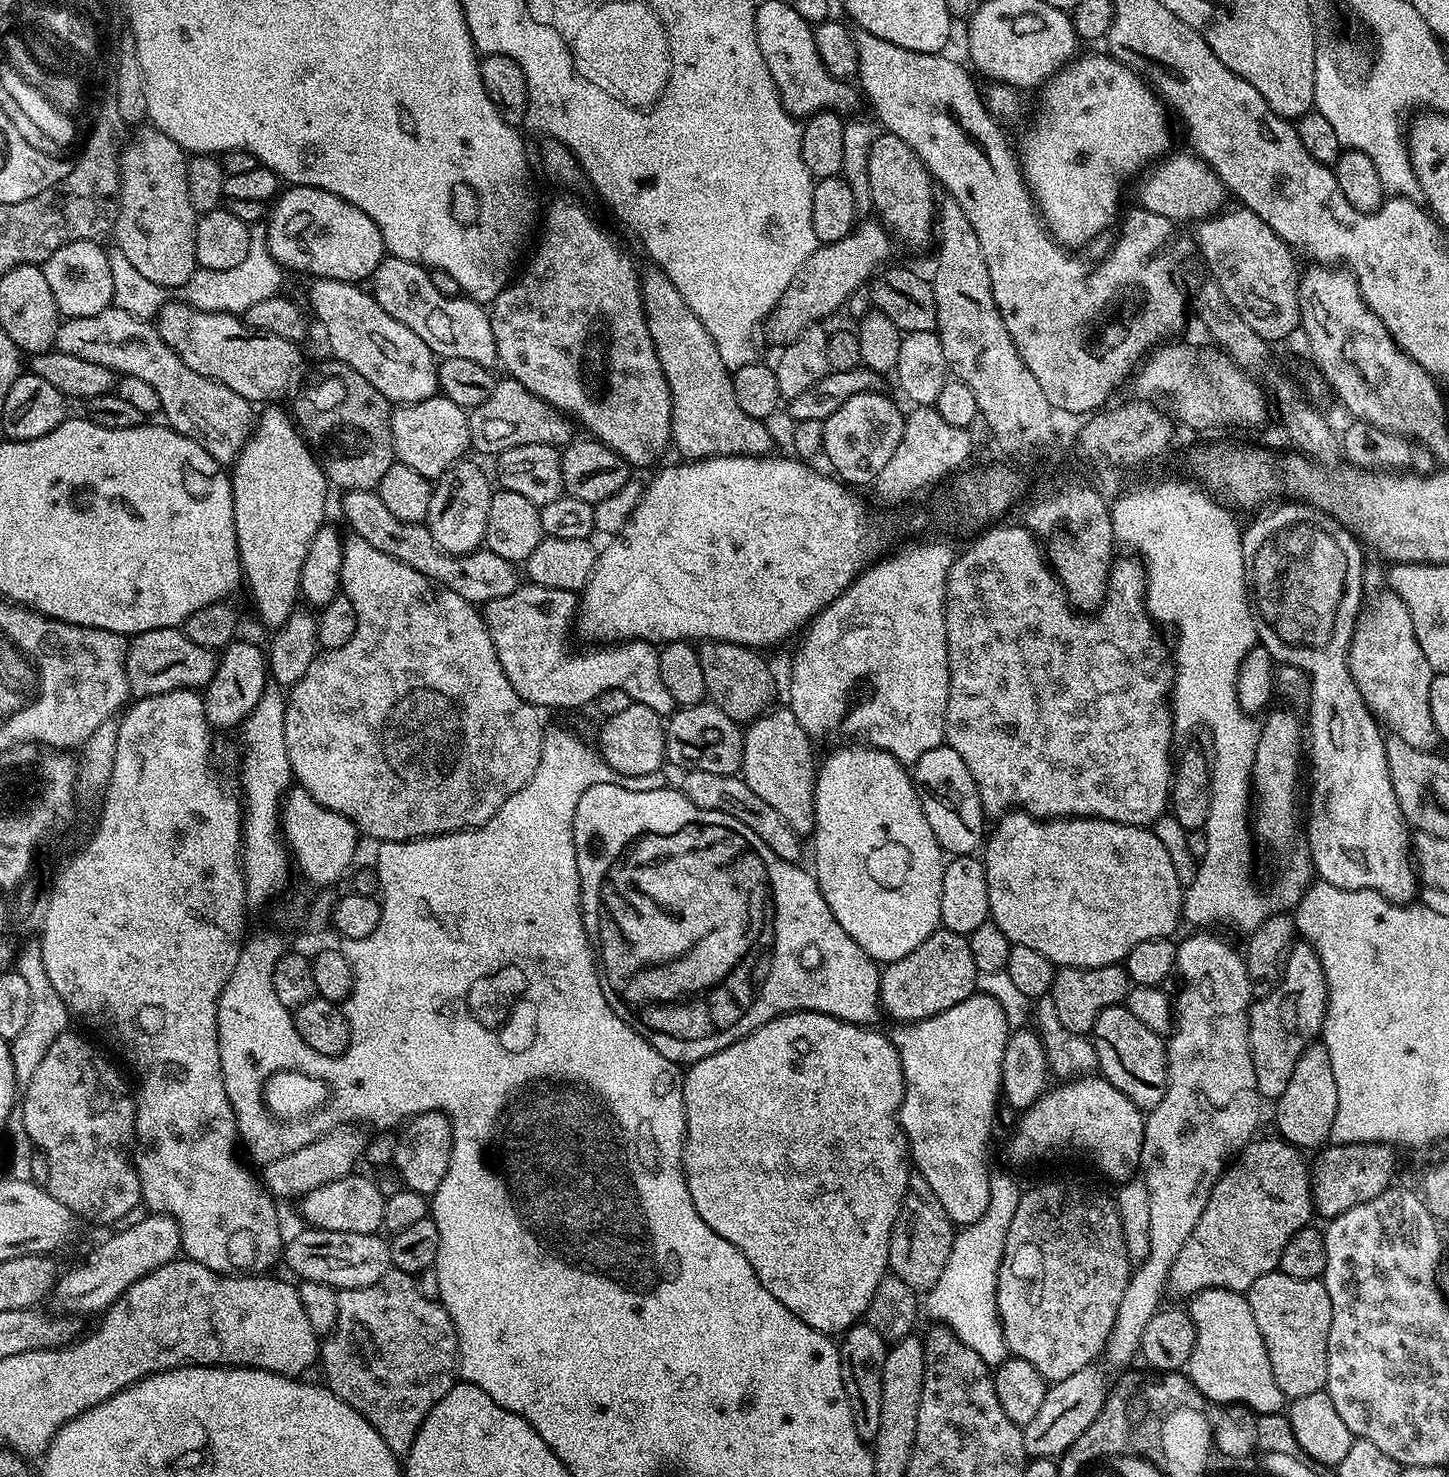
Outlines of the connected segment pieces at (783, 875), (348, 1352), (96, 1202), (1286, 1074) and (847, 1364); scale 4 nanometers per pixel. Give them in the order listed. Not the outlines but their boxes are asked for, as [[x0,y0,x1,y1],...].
[[574,784,881,1066],[318,1270,458,1457],[18,1030,142,1224],[1248,942,1328,1098],[839,1322,889,1441]]

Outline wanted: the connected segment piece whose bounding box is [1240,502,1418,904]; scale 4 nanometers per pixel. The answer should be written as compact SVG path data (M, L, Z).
M1307 502L1292 503L1296 504L1280 504L1277 508L1270 509L1269 512L1261 511L1256 514L1261 514L1261 516L1254 517L1249 522L1248 528L1246 524L1240 541L1242 542L1242 558L1244 559L1244 577L1248 583L1248 598L1252 605L1252 615L1256 618L1256 634L1259 643L1272 655L1273 661L1300 669L1306 677L1307 683L1312 683L1308 688L1308 724L1306 720L1306 732L1310 737L1310 744L1312 740L1312 805L1308 808L1308 852L1312 855L1310 864L1315 875L1317 872L1320 875L1317 877L1325 884L1369 888L1375 892L1381 892L1393 904L1407 904L1417 899L1416 884L1418 885L1418 873L1414 867L1413 857L1410 855L1410 836L1408 840L1410 825L1404 819L1398 798L1394 794L1390 769L1387 765L1386 746L1384 745L1385 733L1380 733L1381 725L1378 723L1377 717L1373 716L1371 710L1366 706L1366 702L1348 669L1348 647L1352 645L1352 631L1355 628L1362 601L1366 596L1363 586L1365 549L1362 547L1361 541L1347 528L1343 528L1333 516L1326 515L1320 508L1315 508Z

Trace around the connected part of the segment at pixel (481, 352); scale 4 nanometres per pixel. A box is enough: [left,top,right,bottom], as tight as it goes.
[370,254,497,368]

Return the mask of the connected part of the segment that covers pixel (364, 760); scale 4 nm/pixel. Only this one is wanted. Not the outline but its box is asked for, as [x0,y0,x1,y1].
[285,534,545,842]

